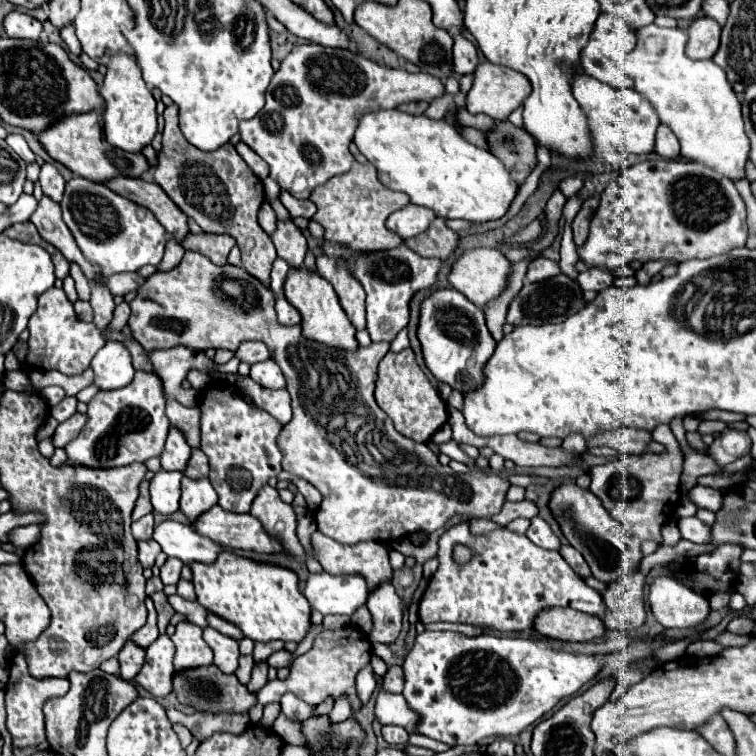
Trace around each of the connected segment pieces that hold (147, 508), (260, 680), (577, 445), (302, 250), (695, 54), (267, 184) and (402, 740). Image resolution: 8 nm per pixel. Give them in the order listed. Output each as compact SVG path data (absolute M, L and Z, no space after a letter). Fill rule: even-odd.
M148 478L140 484L140 498L138 498L136 508L134 508L134 512L132 512L132 520L138 520L138 518L142 518L142 516L146 516L146 514L150 514L150 512L152 512L150 494L148 494L148 484L150 484L150 480L148 480Z
M260 664L260 666L254 666L252 670L252 680L248 682L246 688L250 688L252 692L258 692L268 680L266 680L266 672L268 672L268 666L266 664Z
M570 434L570 438L562 446L564 446L564 450L574 452L574 454L584 454L586 452L586 440L582 438L582 434Z
M292 218L288 220L278 220L276 222L276 230L270 236L278 256L282 256L290 266L300 268L306 256L306 238L300 232L300 228L292 222Z
M698 16L688 28L688 56L696 60L712 58L720 44L720 24L708 16Z
M267 177L262 181L262 183L264 186L265 197L267 201L270 201L279 197L281 188L276 181L274 181L270 177Z
M384 726L382 736L388 746L406 746L408 744L408 732L402 726Z

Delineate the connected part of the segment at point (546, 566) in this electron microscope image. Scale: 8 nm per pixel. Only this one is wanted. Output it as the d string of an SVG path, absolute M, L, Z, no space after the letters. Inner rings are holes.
M460 522L446 530L438 544L440 566L418 604L418 620L422 624L460 622L506 634L532 630L534 616L552 606L570 606L592 616L602 616L606 612L600 592L586 586L558 552L534 546L524 534L496 528L488 534L474 536L468 530L468 522ZM456 544L472 550L472 558L466 564L454 562L452 552Z

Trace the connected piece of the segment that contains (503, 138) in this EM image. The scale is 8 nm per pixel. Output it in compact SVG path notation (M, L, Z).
M506 120L498 122L496 130L486 134L486 138L492 154L504 162L518 184L524 184L536 166L536 146L532 136L524 128L516 128Z

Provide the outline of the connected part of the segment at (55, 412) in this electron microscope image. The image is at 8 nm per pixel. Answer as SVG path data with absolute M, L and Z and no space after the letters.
M66 396L58 406L52 408L52 418L56 418L58 422L68 420L76 412L76 404L78 404L78 400L74 396Z

